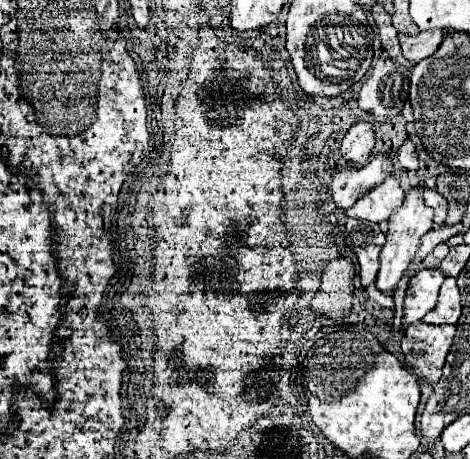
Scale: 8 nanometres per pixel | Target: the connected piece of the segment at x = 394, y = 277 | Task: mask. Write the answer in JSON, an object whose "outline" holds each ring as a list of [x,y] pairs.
{"outline":[[[411,189],[407,195],[405,195],[405,201],[403,205],[389,217],[389,231],[387,231],[387,243],[383,245],[381,249],[381,269],[379,269],[379,275],[375,279],[375,285],[381,293],[389,293],[389,295],[395,295],[395,289],[397,289],[397,283],[403,279],[403,275],[407,273],[409,265],[413,263],[415,259],[415,253],[419,249],[419,243],[421,243],[421,237],[433,227],[433,209],[427,207],[423,203],[423,197],[419,191]]]}

